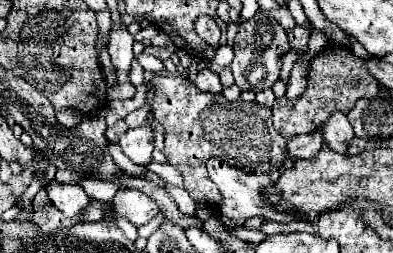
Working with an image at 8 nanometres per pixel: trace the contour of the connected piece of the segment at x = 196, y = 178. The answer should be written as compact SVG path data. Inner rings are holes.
M179 75L155 76L151 84L155 88L152 113L165 130L163 154L181 172L185 190L195 202L219 204L219 190L209 180L205 168L211 156L219 156L231 166L249 172L269 172L285 162L287 140L275 132L271 108L257 102L229 102L223 94L201 92L193 82Z

